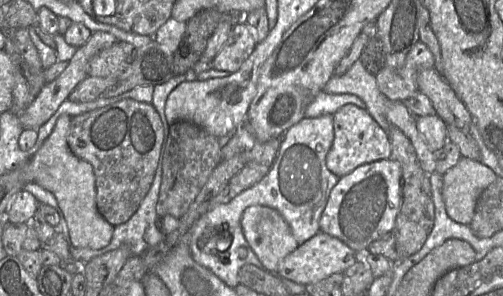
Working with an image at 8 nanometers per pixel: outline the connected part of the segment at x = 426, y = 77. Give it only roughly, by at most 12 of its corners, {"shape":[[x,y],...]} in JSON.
{"shape":[[433,67],[418,90],[447,124],[468,129],[473,117]]}

